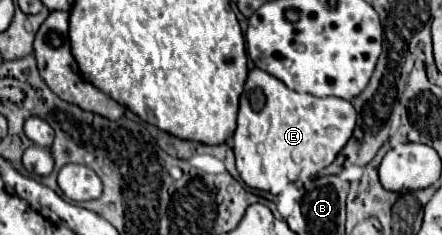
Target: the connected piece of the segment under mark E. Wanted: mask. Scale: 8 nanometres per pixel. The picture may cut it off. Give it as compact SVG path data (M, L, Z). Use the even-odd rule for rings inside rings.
M252 69L248 73L248 93L256 87L262 89L266 103L260 111L254 111L250 101L240 103L238 129L234 133L236 169L248 187L278 195L288 183L296 183L304 173L314 175L334 163L340 149L352 137L356 111L350 101L340 97L318 99L308 93L292 91L262 69Z

